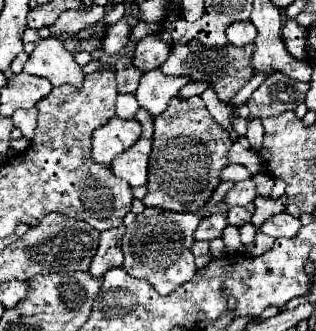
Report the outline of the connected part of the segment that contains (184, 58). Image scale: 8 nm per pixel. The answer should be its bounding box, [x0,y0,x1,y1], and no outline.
[160,45,254,101]

